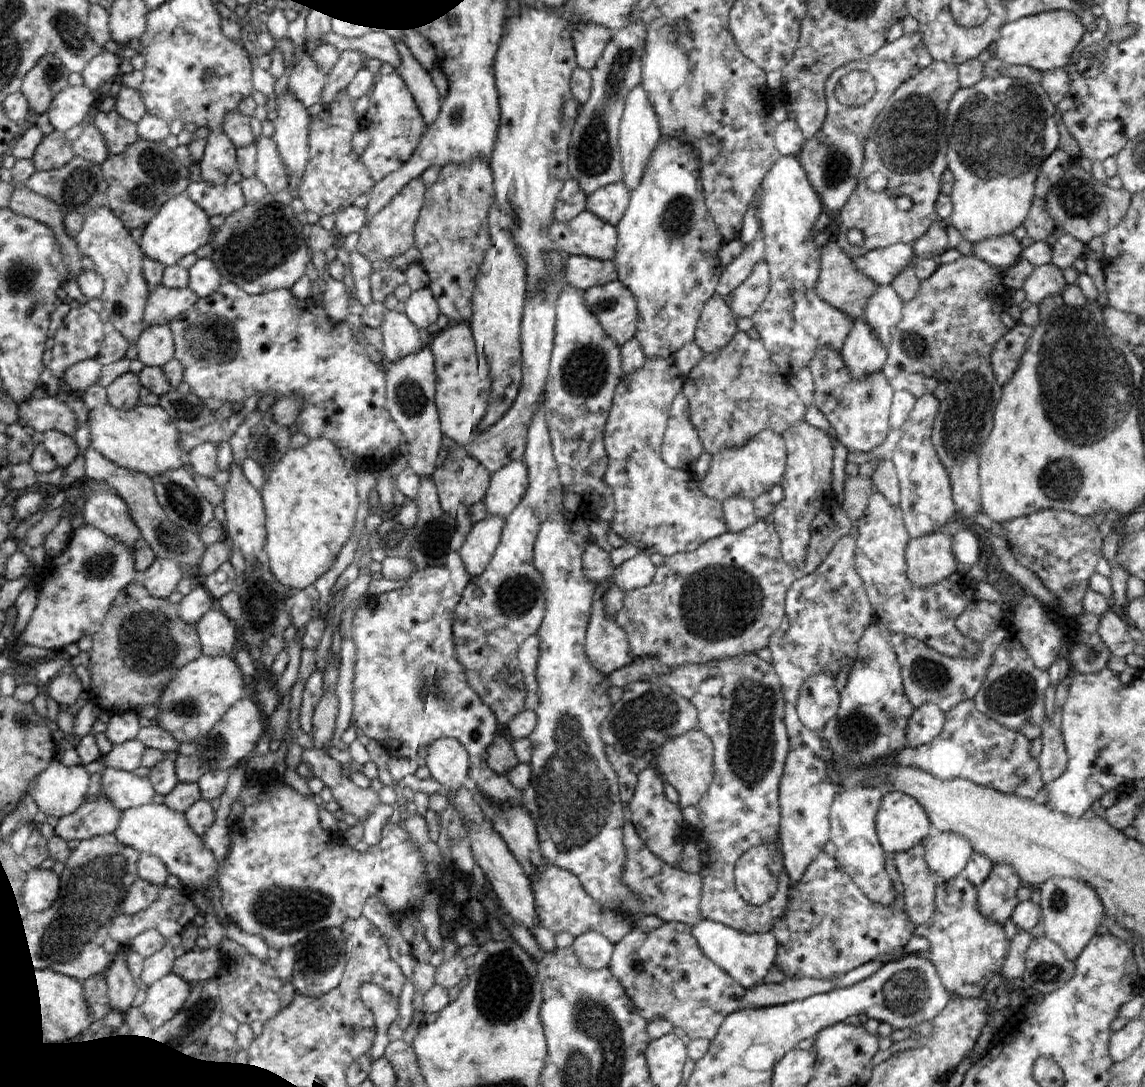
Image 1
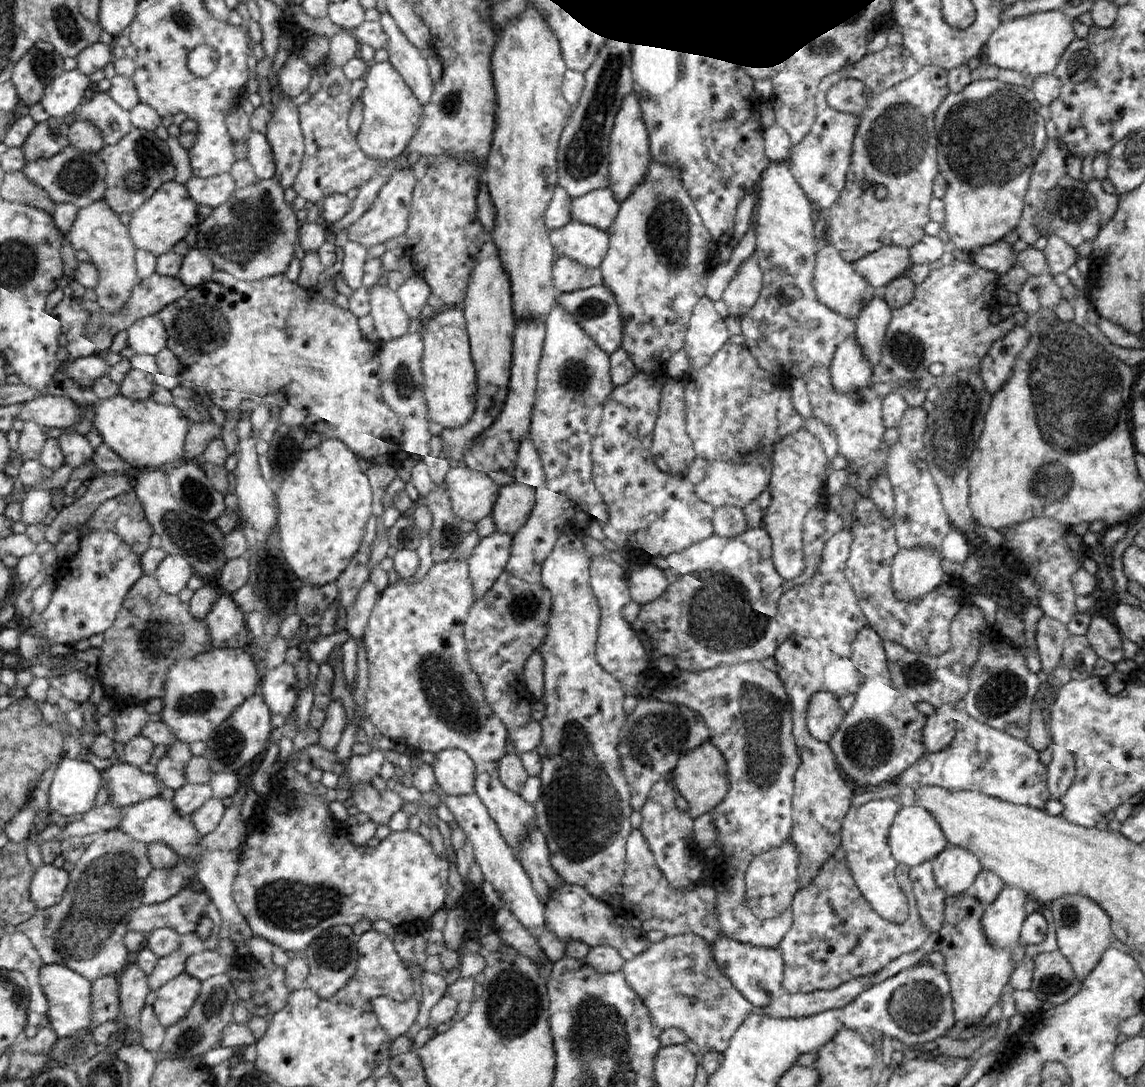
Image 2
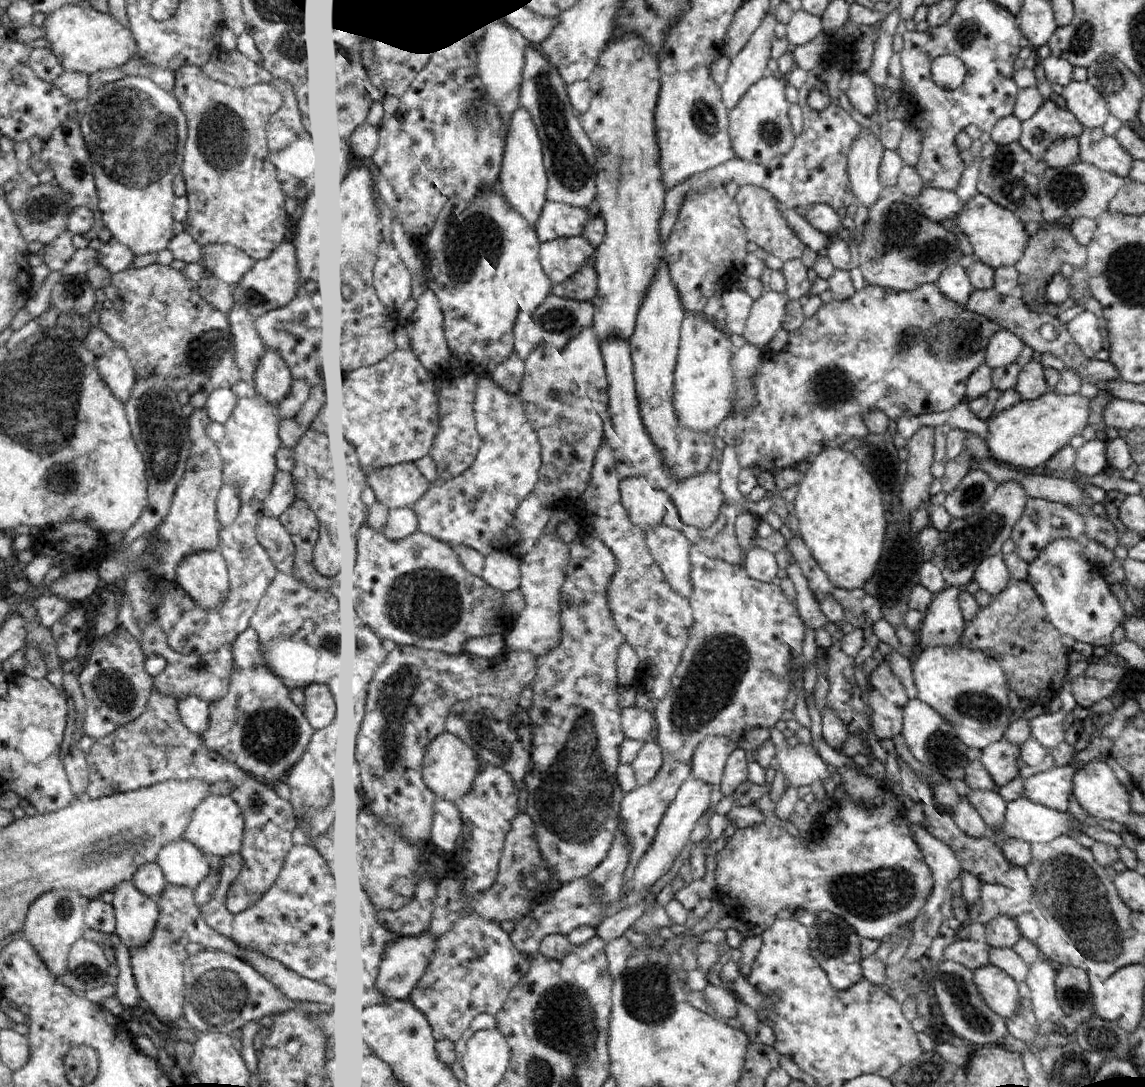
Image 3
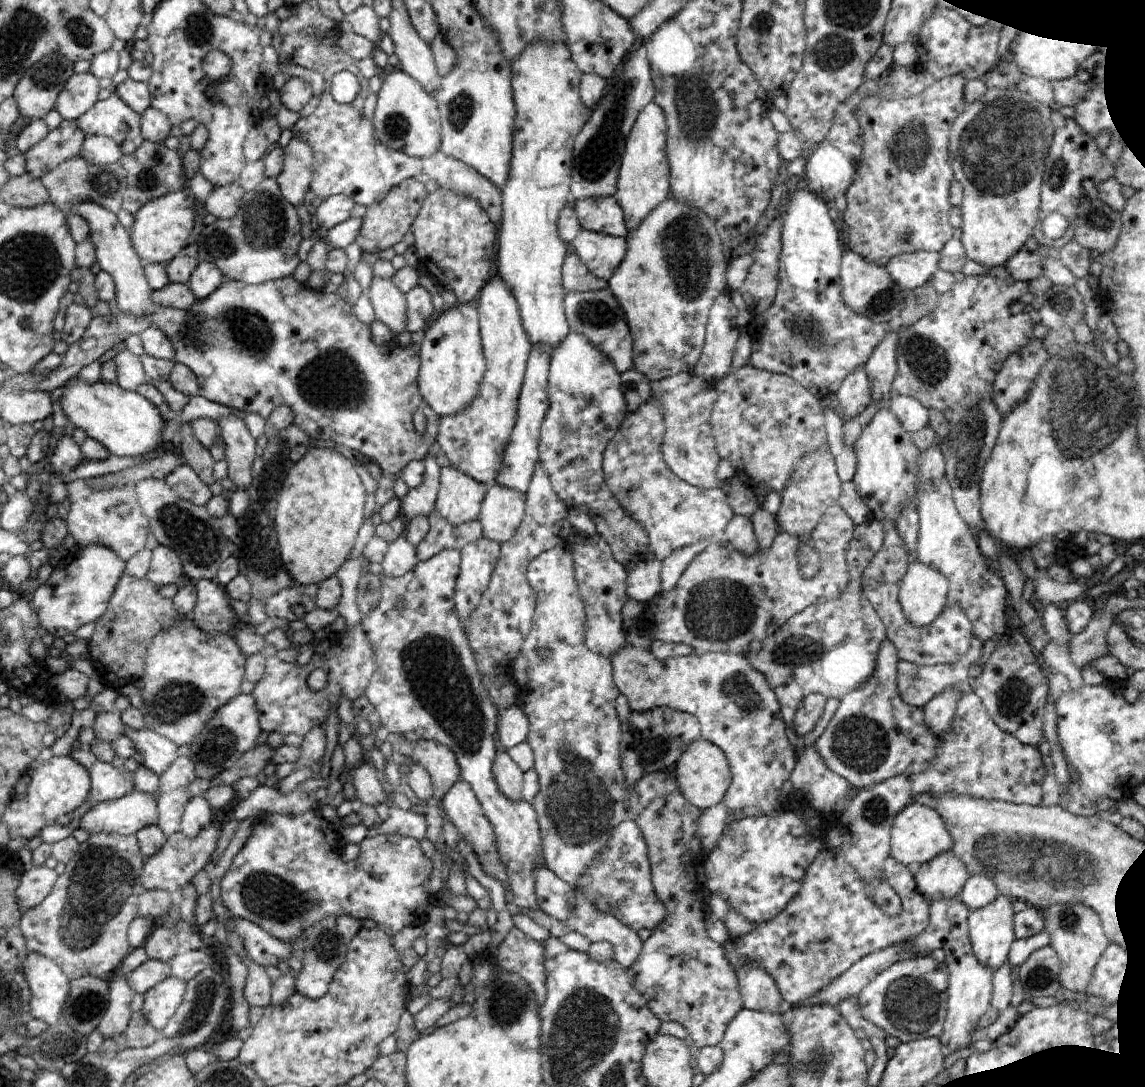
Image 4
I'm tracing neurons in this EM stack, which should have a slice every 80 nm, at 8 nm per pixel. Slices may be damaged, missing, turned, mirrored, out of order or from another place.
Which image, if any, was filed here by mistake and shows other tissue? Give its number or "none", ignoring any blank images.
none

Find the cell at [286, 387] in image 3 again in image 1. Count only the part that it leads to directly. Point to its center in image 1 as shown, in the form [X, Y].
[865, 356]

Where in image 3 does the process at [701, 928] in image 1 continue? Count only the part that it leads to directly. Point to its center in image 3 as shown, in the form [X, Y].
[404, 963]

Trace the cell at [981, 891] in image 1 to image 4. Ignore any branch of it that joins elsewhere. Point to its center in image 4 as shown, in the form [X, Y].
[991, 930]

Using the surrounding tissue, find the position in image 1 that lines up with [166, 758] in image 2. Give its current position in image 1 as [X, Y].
[154, 762]

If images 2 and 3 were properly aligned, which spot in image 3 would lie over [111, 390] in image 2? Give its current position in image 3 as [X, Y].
[1058, 393]

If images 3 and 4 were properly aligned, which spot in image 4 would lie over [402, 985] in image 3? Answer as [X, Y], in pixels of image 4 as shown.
[749, 992]

